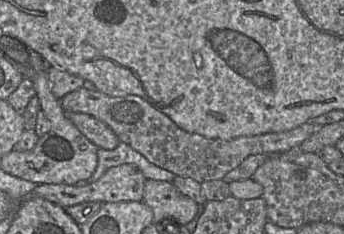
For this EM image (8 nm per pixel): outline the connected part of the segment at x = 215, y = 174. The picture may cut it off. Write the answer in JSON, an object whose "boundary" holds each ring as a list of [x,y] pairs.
{"boundary":[[[81,87],[60,99],[65,112],[79,112],[93,116],[107,124],[120,142],[130,145],[151,163],[176,176],[194,179],[200,184],[220,180],[250,155],[280,154],[299,146],[323,126],[303,123],[289,131],[242,136],[231,140],[210,139],[180,129],[166,114],[137,95],[109,96],[98,90]]]}

